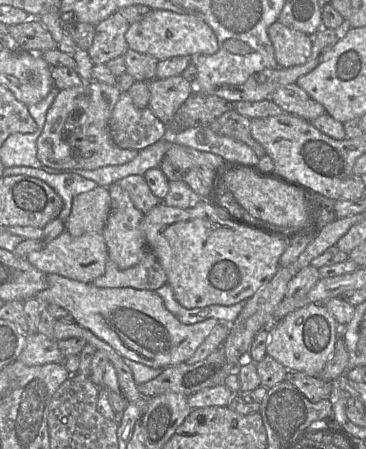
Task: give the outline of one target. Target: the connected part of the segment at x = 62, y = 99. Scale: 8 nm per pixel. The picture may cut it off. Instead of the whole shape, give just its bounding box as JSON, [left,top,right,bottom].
[36,82,140,170]

